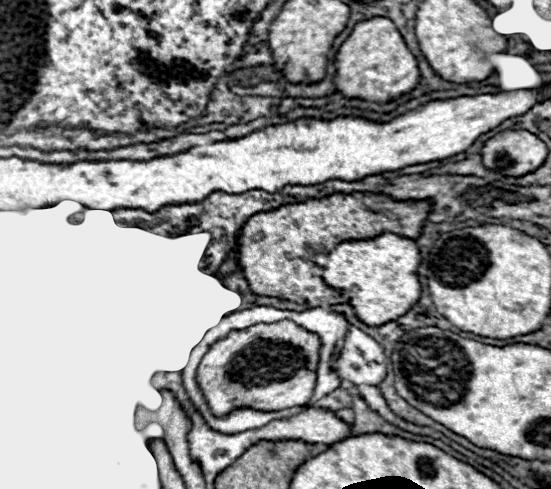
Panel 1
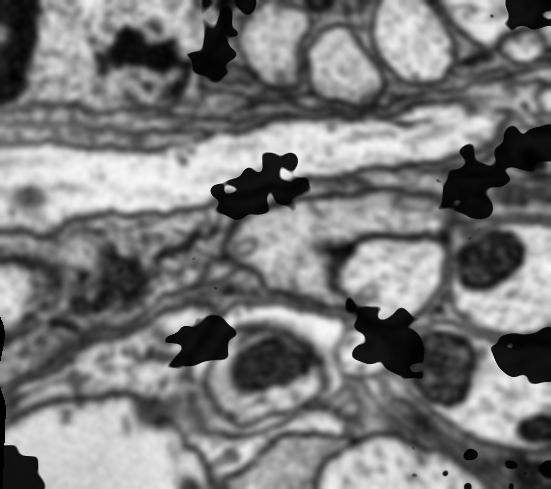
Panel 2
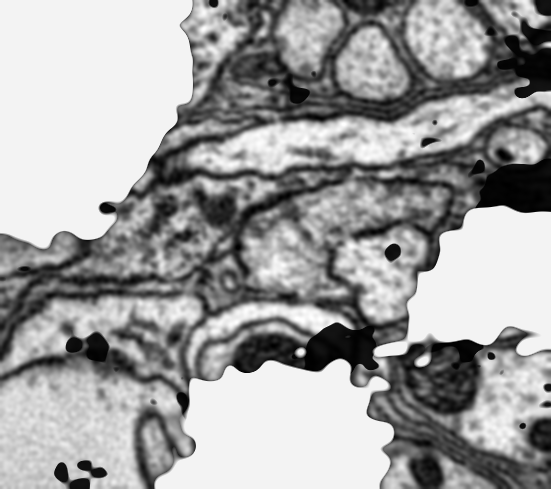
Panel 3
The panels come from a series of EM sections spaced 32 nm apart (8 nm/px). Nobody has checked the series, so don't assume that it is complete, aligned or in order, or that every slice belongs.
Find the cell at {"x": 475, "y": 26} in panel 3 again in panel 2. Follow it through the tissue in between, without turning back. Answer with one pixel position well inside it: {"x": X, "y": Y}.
{"x": 410, "y": 38}

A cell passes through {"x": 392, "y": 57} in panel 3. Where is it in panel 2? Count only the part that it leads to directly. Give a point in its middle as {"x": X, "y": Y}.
{"x": 338, "y": 67}

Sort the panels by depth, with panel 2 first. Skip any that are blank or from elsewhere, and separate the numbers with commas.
2, 1, 3

